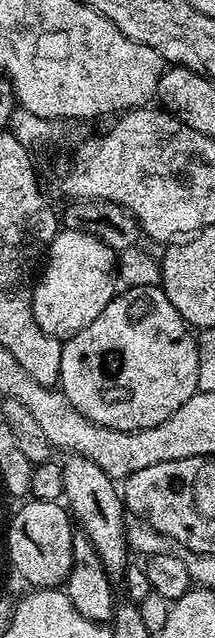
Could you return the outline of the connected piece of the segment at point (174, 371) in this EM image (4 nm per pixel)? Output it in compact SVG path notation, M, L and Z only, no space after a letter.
M161 285L148 287L127 286L121 292L116 293L96 320L62 342L58 380L61 392L64 396L68 396L72 408L76 408L76 412L80 412L88 420L113 430L147 430L156 424L164 424L164 420L168 420L168 416L172 416L172 412L176 412L176 408L180 408L180 404L185 404L193 394L198 393L198 338L195 331L186 325L181 312L176 308L172 308L172 300L168 300L168 296L163 292Z

